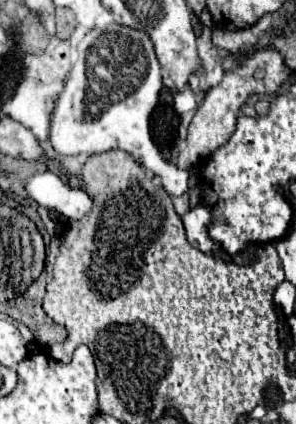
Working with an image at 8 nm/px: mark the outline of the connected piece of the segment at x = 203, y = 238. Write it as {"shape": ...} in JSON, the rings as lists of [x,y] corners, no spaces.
{"shape":[[[195,206],[191,208],[185,216],[183,216],[183,224],[187,230],[187,240],[191,242],[191,246],[199,248],[205,254],[213,254],[219,252],[221,246],[219,242],[215,242],[209,236],[209,228],[211,228],[211,212],[203,206]]]}

